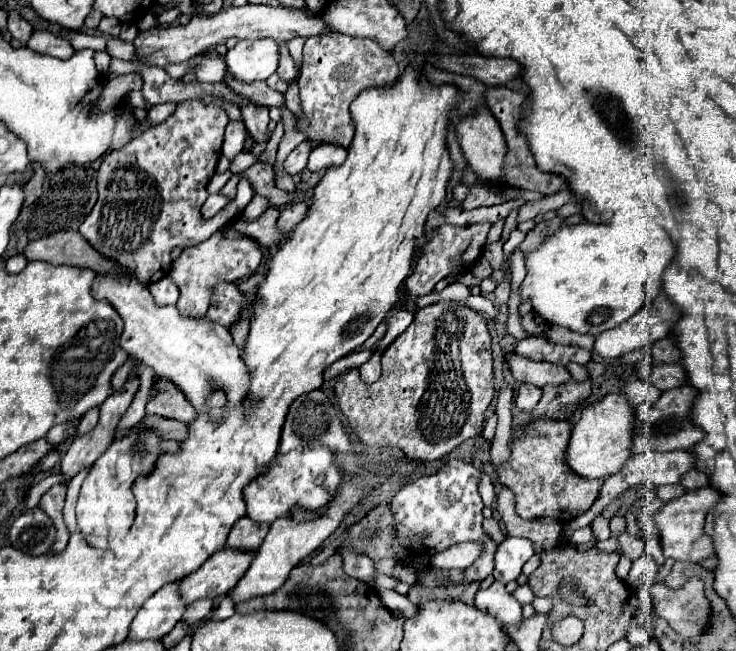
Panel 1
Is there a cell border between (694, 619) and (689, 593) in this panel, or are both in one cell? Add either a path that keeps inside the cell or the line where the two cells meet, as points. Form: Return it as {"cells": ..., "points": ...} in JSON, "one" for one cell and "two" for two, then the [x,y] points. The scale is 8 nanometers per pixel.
{"cells":"one","points":[[698,603]]}

